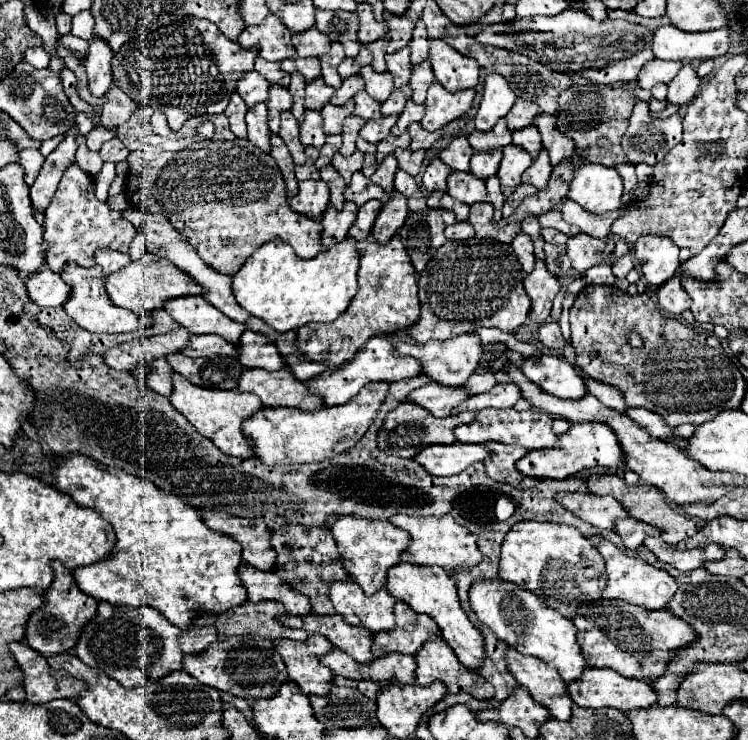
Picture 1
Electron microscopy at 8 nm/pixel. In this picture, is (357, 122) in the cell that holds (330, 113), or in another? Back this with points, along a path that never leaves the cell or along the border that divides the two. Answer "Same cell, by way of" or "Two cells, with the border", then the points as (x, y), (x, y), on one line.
Two cells, with the border (342, 134), (342, 124), (344, 123), (344, 120), (346, 118), (349, 118), (353, 114)

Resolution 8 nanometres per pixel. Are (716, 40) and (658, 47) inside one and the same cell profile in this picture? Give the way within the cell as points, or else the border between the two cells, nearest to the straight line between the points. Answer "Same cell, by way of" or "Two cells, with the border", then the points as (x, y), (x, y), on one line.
Same cell, by way of (662, 50)

